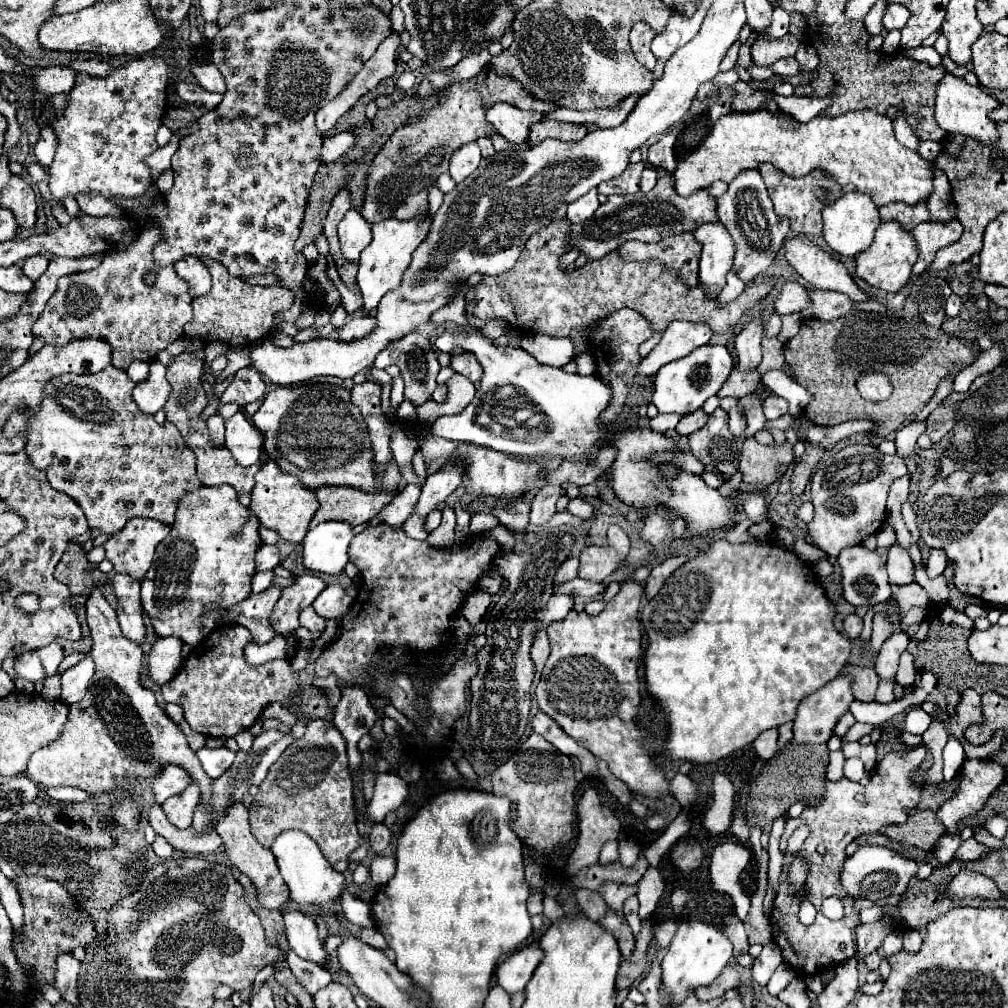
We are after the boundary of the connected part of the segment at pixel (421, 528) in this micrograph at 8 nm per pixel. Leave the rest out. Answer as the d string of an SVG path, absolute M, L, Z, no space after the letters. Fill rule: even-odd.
M411 515L411 517L405 521L403 529L405 529L405 533L411 535L413 539L425 539L425 537L429 535L429 533L425 531L425 519L419 517L419 515Z

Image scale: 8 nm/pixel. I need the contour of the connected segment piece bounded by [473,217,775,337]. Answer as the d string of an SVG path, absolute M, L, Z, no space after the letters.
M567 217L549 223L543 231L531 235L531 239L523 243L523 251L511 271L493 277L485 275L475 287L473 317L483 321L503 319L521 335L533 331L549 337L567 337L573 329L605 319L623 307L631 307L651 323L653 331L665 331L671 321L683 319L707 323L715 335L723 335L739 325L775 287L775 279L747 283L737 299L721 307L715 299L703 295L703 283L687 287L675 271L667 271L661 263L627 263L619 259L619 251L607 253L603 259L595 259L595 263L585 263L579 269L567 271L561 267L559 259L569 251L569 231L571 221Z

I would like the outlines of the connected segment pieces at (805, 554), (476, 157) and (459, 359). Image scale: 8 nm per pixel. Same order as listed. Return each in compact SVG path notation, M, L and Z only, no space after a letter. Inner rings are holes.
M795 541L795 553L805 561L805 563L815 563L815 561L819 561L819 559L827 559L827 555L821 551L821 549L817 549L817 547L811 547L809 543L805 543L805 541Z
M467 143L459 147L459 151L451 155L451 165L449 165L451 179L455 183L461 183L465 177L469 177L477 169L479 161L481 161L481 151L477 143Z
M459 353L459 355L453 355L453 359L451 359L451 367L453 367L453 371L455 373L461 373L461 375L465 375L469 381L473 381L473 383L479 383L481 381L481 365L477 363L477 359L475 359L475 355L471 355L471 353Z

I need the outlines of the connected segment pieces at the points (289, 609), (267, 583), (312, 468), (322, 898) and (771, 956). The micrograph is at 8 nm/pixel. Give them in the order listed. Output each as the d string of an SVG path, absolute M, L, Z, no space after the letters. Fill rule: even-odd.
M303 573L293 581L289 587L283 589L279 601L273 607L271 613L271 627L277 633L289 633L299 629L299 613L307 605L313 603L313 599L325 589L325 583L315 573Z
M259 571L253 577L253 591L263 591L271 587L271 583L273 583L273 571Z
M305 383L277 387L265 395L263 405L253 415L255 427L265 437L267 455L291 475L297 475L307 489L321 485L351 485L363 491L379 491L367 425L359 407L351 403L351 391L329 383ZM305 445L327 445L327 451L309 457Z
M295 829L283 831L281 835L275 837L275 841L271 843L269 849L277 859L281 875L283 875L287 887L289 887L289 893L291 893L291 901L295 905L299 905L299 907L317 905L321 909L329 909L337 901L341 887L345 885L345 875L337 873L329 865L329 861L319 851L317 843L307 833L295 831Z
M773 941L767 943L761 951L761 955L753 963L753 981L757 981L759 985L767 985L775 967L781 963L783 963L783 957L781 957L779 947Z

